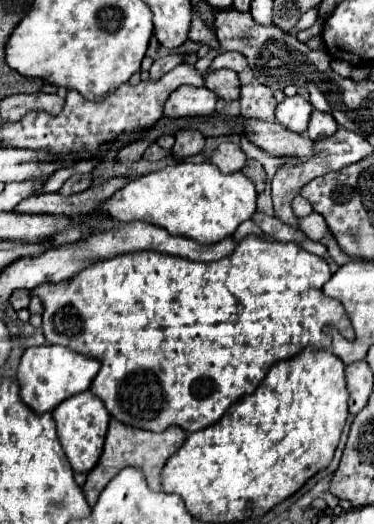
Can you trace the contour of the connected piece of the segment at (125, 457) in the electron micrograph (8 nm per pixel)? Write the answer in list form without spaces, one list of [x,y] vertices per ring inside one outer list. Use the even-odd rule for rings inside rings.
[[[111,419],[103,455],[101,455],[97,467],[93,467],[93,471],[87,473],[87,481],[83,485],[83,495],[85,495],[87,503],[93,507],[97,503],[97,497],[103,491],[103,487],[125,467],[141,469],[149,487],[153,491],[161,491],[161,469],[167,463],[167,459],[183,445],[185,437],[187,437],[187,433],[181,427],[169,427],[163,433],[153,433],[153,431],[143,431],[143,429],[123,425],[117,419]]]

